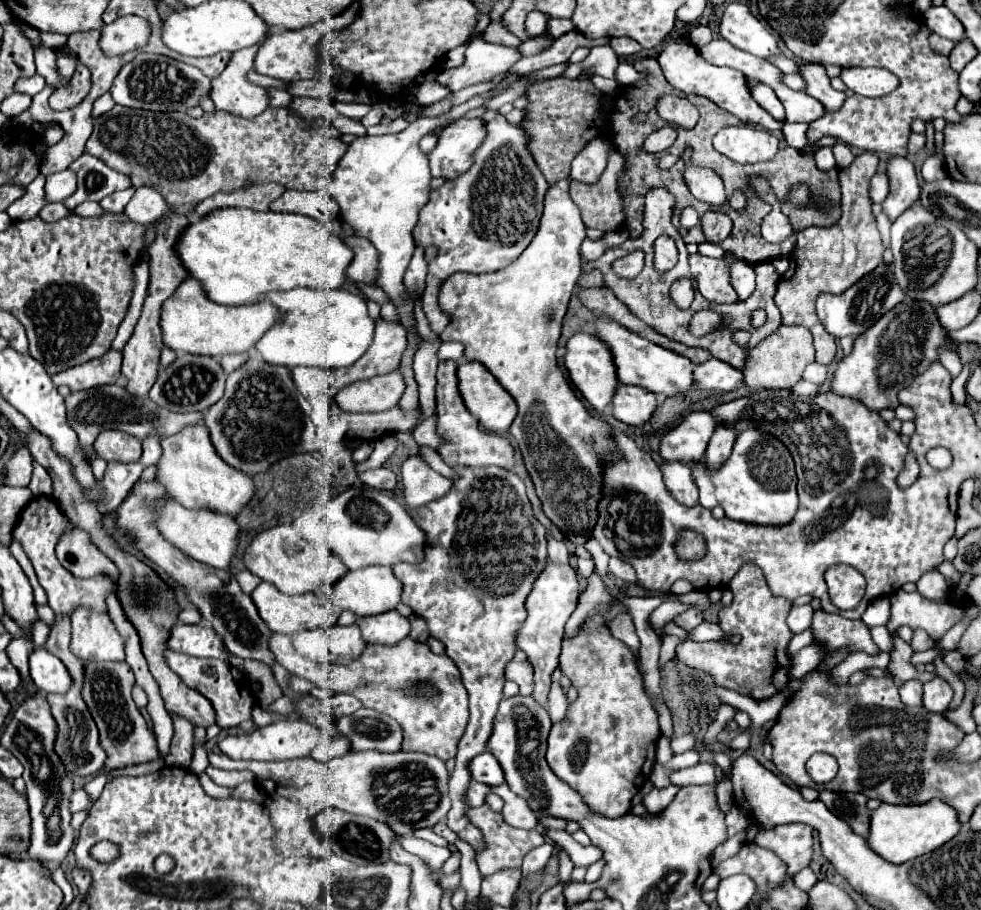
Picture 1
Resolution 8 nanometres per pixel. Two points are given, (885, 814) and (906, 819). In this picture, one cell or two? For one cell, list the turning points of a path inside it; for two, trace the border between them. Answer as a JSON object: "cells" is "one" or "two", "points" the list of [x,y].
{"cells":"one","points":[[895,820]]}

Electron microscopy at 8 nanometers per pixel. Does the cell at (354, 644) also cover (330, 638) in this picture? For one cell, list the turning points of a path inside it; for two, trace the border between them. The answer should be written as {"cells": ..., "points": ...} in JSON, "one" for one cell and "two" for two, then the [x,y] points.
{"cells":"one","points":[[343,642]]}

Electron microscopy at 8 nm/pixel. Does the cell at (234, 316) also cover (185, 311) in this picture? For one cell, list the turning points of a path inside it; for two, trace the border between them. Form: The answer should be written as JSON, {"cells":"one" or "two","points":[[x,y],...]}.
{"cells":"one","points":[[209,315]]}

